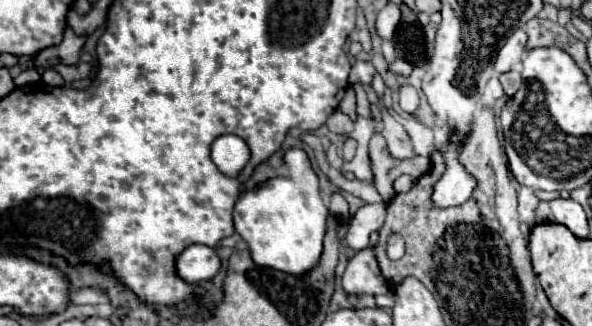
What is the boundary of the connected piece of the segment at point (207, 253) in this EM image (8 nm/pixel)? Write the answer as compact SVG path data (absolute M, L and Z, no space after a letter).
M189 245L183 253L177 255L175 269L177 275L187 283L209 281L219 271L221 261L215 251L207 245Z

